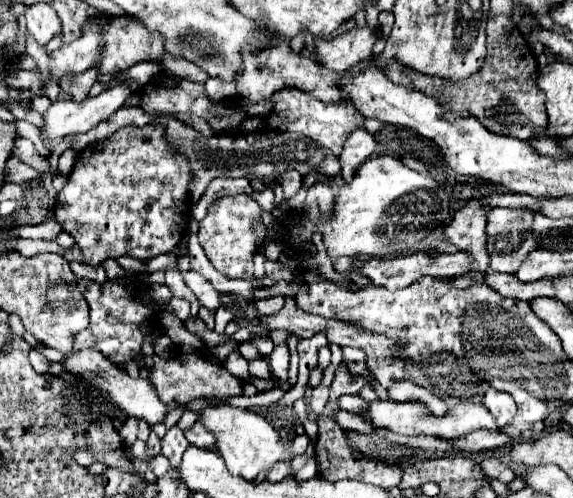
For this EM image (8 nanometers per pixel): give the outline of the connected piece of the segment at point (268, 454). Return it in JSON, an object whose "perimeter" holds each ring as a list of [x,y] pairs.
{"perimeter":[[[208,406],[202,414],[204,426],[208,430],[214,430],[216,436],[216,448],[220,456],[224,458],[228,470],[232,474],[238,474],[246,480],[256,480],[264,472],[268,472],[276,462],[290,460],[290,446],[288,442],[272,428],[268,420],[258,416],[256,412],[234,408],[234,406]]]}

